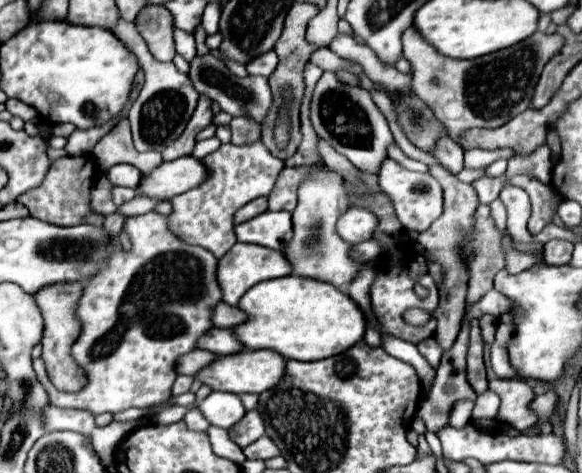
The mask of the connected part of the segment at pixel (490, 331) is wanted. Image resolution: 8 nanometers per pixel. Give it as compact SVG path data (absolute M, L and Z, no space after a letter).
M484 315L480 319L480 329L482 329L482 337L486 343L494 341L494 331L496 331L496 317L492 315Z

